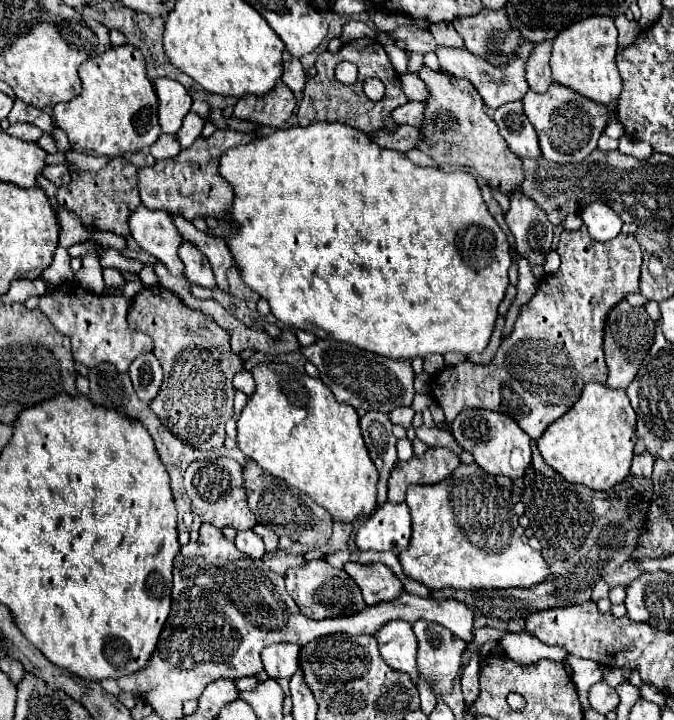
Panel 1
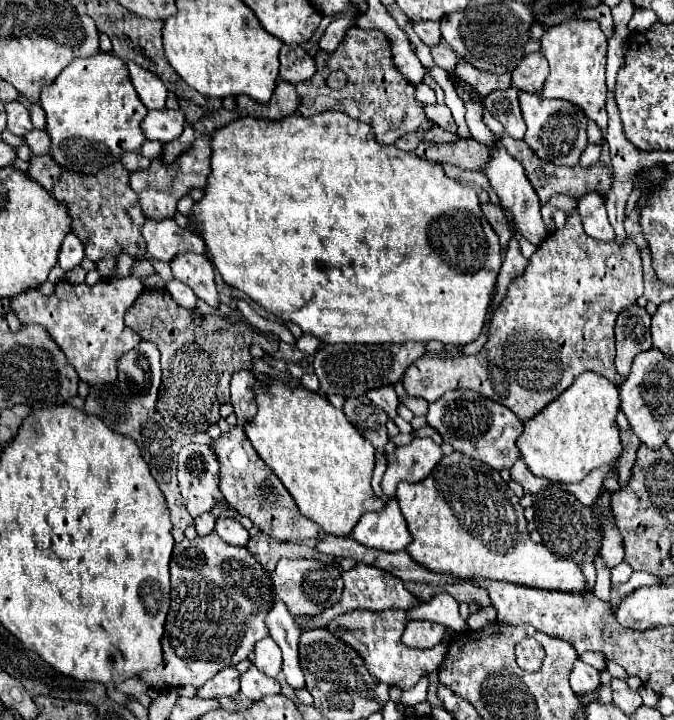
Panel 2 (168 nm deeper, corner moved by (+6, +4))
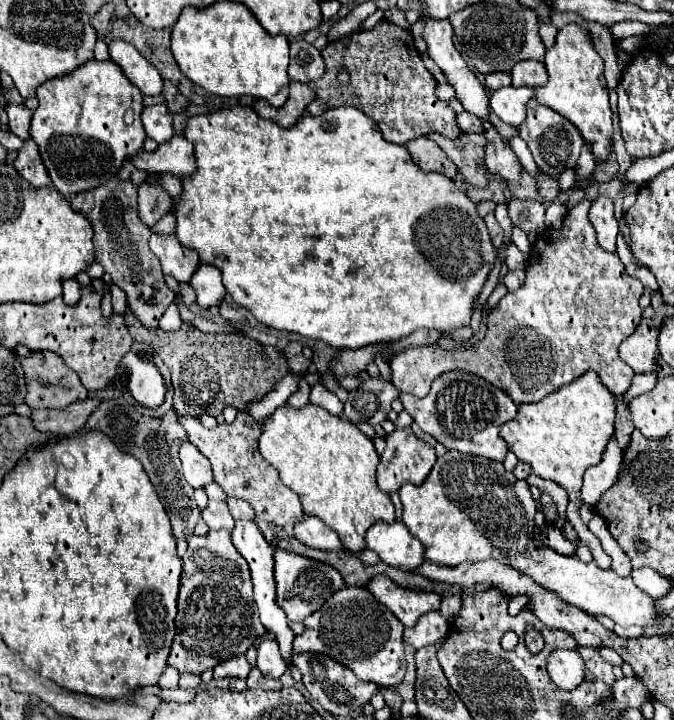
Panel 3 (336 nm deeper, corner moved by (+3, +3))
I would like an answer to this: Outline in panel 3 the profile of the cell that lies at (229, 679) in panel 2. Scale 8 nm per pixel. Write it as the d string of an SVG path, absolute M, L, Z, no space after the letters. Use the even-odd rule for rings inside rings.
M239 654L235 658L229 658L227 662L221 662L215 666L215 678L225 678L225 676L235 676L235 678L247 678L251 672L251 666L245 658L245 654Z

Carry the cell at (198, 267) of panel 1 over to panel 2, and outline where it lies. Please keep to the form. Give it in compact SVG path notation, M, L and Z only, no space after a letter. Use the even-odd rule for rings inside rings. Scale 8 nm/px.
M180 253L170 259L170 267L172 275L188 285L200 299L204 299L212 307L220 305L220 297L214 285L214 269L206 255Z

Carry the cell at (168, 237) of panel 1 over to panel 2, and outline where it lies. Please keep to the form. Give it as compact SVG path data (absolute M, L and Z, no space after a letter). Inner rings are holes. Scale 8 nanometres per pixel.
M146 219L140 231L146 241L146 251L154 259L170 261L172 255L182 253L182 251L206 253L204 239L200 239L200 235L194 235L178 227L174 219L160 219L160 221Z

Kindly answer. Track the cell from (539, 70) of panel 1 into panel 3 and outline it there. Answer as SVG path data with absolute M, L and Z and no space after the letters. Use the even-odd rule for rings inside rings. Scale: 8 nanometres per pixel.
M523 60L517 62L517 66L511 70L513 74L513 86L543 86L547 84L547 72L541 62L535 60Z

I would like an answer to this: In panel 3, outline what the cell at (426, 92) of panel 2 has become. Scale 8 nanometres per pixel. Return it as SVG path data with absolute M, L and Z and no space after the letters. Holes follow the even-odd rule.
M443 76L437 78L437 94L439 94L439 98L443 98L443 100L453 100L453 98L455 98L455 90L447 84L447 80L445 80Z

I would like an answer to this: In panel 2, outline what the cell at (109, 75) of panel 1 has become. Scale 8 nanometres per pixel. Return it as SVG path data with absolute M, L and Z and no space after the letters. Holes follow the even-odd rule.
M104 53L90 59L72 61L54 85L42 89L40 105L46 111L46 133L52 137L54 161L78 173L96 173L118 161L126 151L136 151L146 141L142 121L148 115L140 101L126 63L116 53Z

